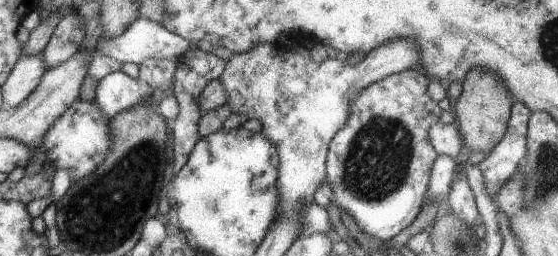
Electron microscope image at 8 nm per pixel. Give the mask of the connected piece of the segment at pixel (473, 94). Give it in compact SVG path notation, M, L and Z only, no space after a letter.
M473 69L468 72L462 83L463 93L452 110L459 121L458 129L464 152L465 154L490 153L506 134L515 99L492 72L485 72L484 69Z

